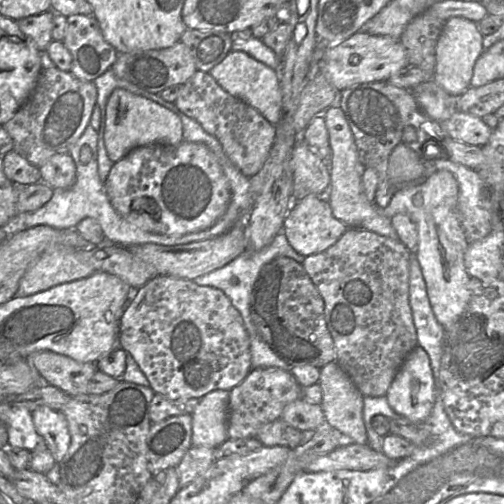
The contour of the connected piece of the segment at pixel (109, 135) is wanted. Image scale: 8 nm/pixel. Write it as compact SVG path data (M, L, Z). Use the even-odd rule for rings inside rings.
M123 88L113 90L106 104L104 130L104 145L112 162L119 161L140 146L155 143L177 145L182 141L182 123L174 112Z

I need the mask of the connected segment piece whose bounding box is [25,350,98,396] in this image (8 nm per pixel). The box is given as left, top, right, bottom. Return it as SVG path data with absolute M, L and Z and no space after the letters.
M48 350L33 352L25 359L48 384L70 396L88 394L88 383L98 370L94 362L78 362Z

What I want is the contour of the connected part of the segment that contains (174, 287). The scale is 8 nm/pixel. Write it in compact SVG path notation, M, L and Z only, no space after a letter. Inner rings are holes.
M157 275L132 292L132 298L125 307L120 320L119 347L133 356L134 360L148 379L151 389L155 393L169 399L200 399L213 390L221 389L230 391L233 387L240 384L252 369L250 338L248 332L241 314L226 294L218 288L200 286L190 279L169 275Z

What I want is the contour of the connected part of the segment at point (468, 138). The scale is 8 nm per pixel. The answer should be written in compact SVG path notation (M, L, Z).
M456 110L452 116L441 124L446 136L474 146L485 146L493 133L483 119L462 111Z

